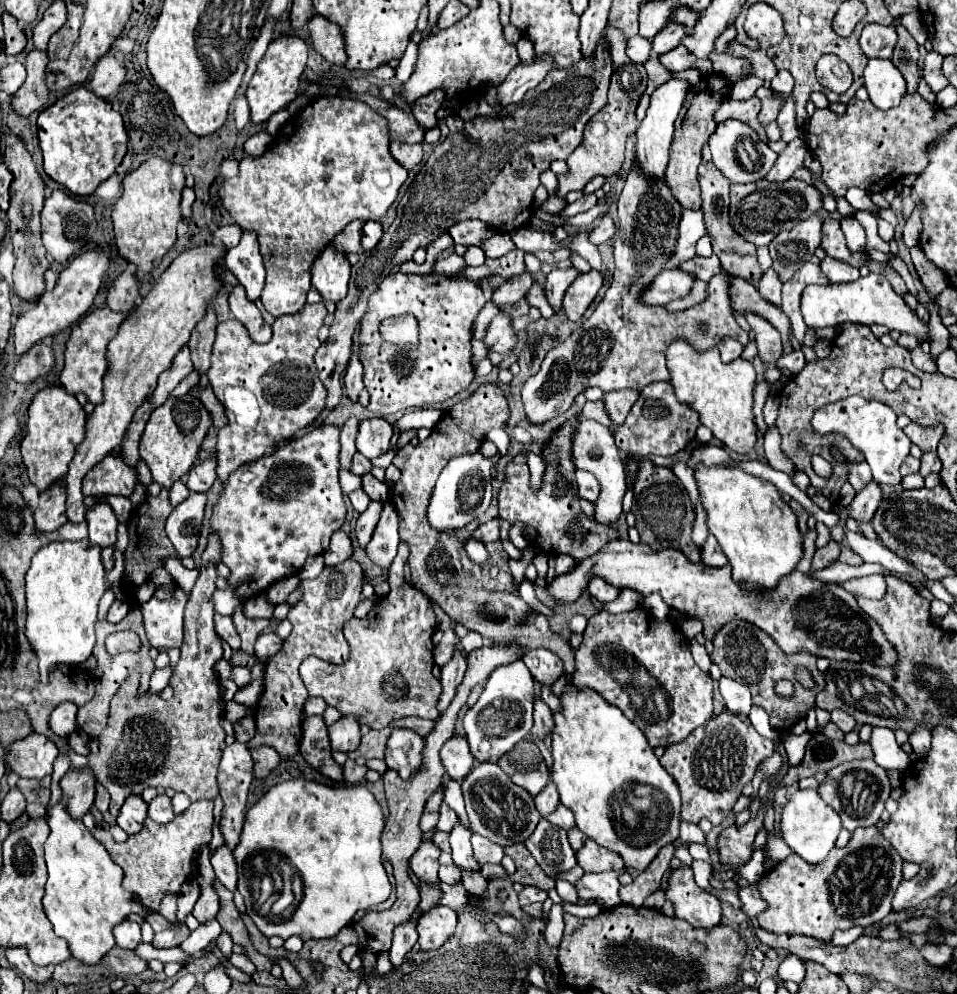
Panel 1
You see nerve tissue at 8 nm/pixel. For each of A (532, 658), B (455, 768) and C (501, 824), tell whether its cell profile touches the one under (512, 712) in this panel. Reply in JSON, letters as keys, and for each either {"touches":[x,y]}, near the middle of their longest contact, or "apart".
{"A":{"touches":[528,669]},"B":{"touches":[469,748]},"C":{"touches":[486,761]}}

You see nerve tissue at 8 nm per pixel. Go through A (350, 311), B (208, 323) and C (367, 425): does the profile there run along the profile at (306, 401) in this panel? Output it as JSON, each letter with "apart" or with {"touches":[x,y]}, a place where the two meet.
{"A":{"touches":[323,388]},"B":{"touches":[212,348]},"C":"apart"}

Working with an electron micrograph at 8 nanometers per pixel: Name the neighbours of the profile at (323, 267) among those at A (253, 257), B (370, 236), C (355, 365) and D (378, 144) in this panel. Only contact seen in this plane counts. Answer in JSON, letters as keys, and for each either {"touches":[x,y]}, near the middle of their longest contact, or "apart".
{"A":"apart","B":"apart","C":"apart","D":{"touches":[314,261]}}

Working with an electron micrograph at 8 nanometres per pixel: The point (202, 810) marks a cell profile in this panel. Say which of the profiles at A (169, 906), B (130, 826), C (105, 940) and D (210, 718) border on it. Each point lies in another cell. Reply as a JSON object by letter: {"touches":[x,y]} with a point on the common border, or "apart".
{"A":{"touches":[163,897]},"B":{"touches":[140,828]},"C":{"touches":[122,871]},"D":{"touches":[202,799]}}

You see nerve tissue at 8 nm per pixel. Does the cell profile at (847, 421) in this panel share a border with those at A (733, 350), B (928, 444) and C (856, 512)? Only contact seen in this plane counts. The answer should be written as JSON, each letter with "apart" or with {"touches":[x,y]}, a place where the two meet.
{"A":"apart","B":{"touches":[907,436]},"C":{"touches":[878,482]}}

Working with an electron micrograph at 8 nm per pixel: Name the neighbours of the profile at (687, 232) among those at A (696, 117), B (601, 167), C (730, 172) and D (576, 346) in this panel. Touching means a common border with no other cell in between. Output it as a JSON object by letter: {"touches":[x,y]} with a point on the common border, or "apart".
{"A":{"touches":[692,209]},"B":"apart","C":"apart","D":{"touches":[675,239]}}

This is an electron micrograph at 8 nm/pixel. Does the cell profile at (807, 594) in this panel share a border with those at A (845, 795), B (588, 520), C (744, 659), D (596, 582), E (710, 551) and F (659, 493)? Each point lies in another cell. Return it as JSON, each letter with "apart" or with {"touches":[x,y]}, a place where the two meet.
{"A":"apart","B":{"touches":[599,549]},"C":{"touches":[768,635]},"D":{"touches":[603,578]},"E":{"touches":[713,565]},"F":{"touches":[674,549]}}

